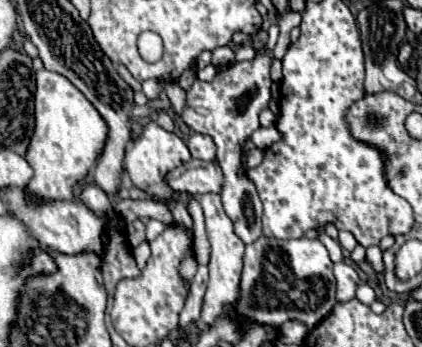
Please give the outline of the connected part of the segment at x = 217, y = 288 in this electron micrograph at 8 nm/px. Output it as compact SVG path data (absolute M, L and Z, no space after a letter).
M205 193L205 195L199 197L199 203L201 203L201 207L203 207L207 237L209 237L209 243L211 243L209 285L207 285L205 305L203 305L201 319L199 319L199 329L207 331L207 329L211 327L211 323L215 323L215 319L223 313L223 307L225 307L225 305L233 305L235 299L239 297L239 275L241 275L241 269L243 269L243 251L245 251L245 245L243 245L243 241L233 233L231 219L227 217L227 213L223 211L223 205L221 205L221 195Z

